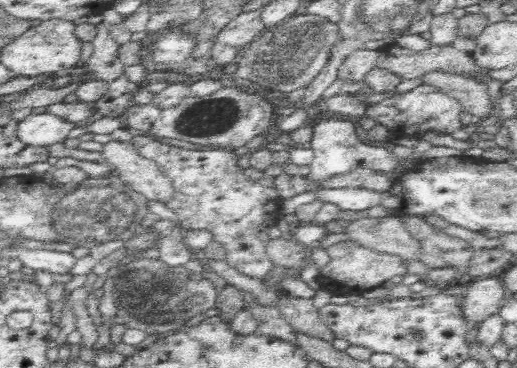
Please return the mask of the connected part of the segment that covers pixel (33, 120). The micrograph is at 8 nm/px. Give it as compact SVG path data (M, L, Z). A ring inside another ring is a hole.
M51 113L30 114L17 123L17 137L27 147L48 147L64 143L75 123L67 122Z

